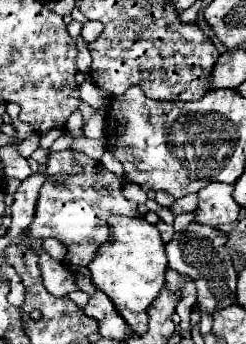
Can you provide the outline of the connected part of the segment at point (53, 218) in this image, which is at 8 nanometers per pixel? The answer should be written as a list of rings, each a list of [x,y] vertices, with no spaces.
[[[67,149],[67,151],[51,153],[45,173],[55,175],[59,171],[71,171],[71,175],[67,177],[63,185],[45,183],[41,187],[37,213],[27,235],[33,239],[47,239],[47,237],[59,239],[69,249],[65,261],[77,267],[85,267],[93,261],[93,255],[97,255],[99,247],[109,243],[111,239],[109,223],[107,223],[109,217],[111,215],[139,215],[137,203],[125,199],[121,177],[117,179],[117,175],[109,173],[101,163],[89,159],[87,155],[79,151]]]

